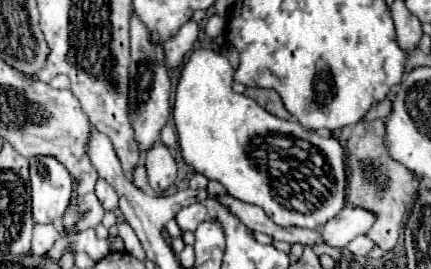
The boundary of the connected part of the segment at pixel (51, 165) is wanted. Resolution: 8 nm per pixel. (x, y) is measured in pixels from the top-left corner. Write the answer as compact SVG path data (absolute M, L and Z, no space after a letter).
M50 156L30 158L32 184L32 216L36 224L58 222L72 196L72 178L68 170Z

